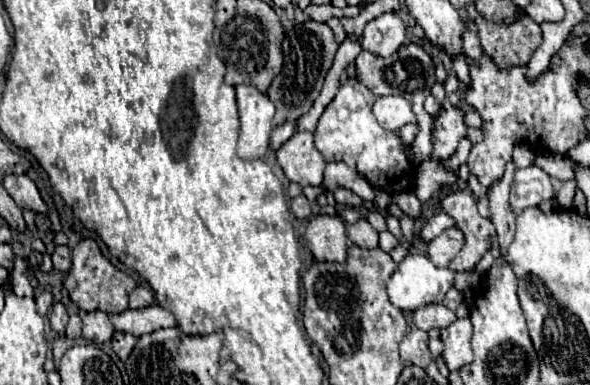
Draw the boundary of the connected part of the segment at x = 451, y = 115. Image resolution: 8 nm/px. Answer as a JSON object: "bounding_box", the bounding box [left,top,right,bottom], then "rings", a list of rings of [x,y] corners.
{"bounding_box":[433,108,467,160],"rings":[[[461,108],[441,110],[435,118],[435,132],[433,132],[433,152],[435,160],[447,160],[455,154],[459,140],[467,136],[467,124],[463,120],[465,112]]]}

